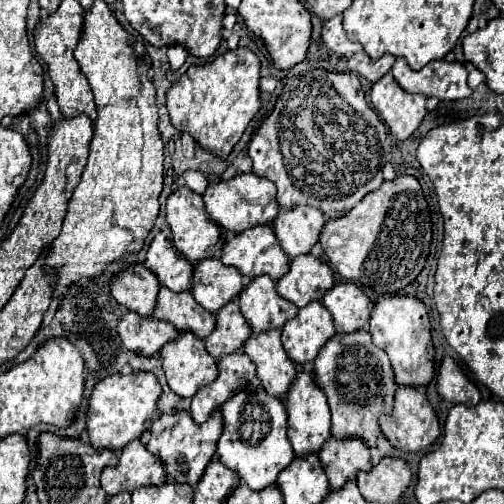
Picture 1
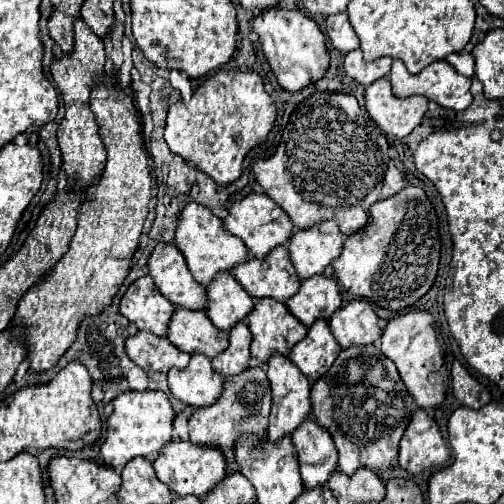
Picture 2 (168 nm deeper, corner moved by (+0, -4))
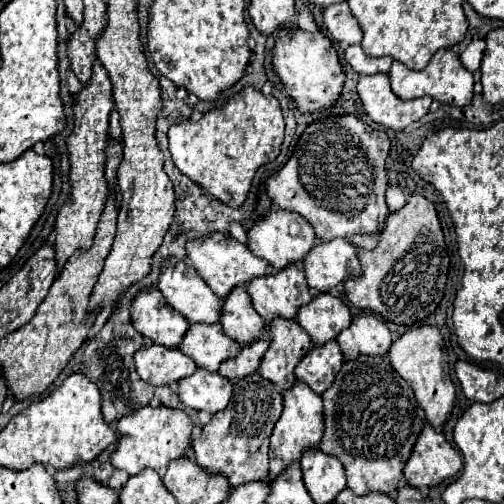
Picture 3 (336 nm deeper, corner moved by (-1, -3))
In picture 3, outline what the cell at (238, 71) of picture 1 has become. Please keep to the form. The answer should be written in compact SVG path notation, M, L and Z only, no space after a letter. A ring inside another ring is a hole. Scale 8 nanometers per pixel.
M244 86L220 108L204 112L198 122L184 120L168 130L170 154L176 168L200 184L216 200L238 208L252 184L258 166L274 160L284 138L284 118L274 96L264 96L252 86Z

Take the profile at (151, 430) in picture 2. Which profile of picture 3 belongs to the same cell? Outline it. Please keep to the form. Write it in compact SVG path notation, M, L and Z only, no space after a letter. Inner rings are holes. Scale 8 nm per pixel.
M164 404L156 408L154 406L138 408L118 420L118 446L110 454L110 462L114 468L120 468L130 476L138 474L142 468L154 470L166 468L170 460L184 456L184 450L190 446L190 434L192 434L192 420L184 410L168 408Z

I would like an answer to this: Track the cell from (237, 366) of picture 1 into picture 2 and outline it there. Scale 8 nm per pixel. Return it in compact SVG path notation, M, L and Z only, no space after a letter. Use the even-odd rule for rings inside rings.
M251 367L235 377L227 377L219 403L211 407L201 407L189 417L189 441L195 445L221 449L227 459L227 473L239 471L239 465L235 463L235 443L245 433L265 437L269 411L271 411L271 387L267 375L261 367Z

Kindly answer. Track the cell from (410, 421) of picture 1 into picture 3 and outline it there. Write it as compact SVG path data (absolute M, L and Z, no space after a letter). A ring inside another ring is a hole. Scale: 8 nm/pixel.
M424 424L416 446L404 466L404 478L410 486L434 486L448 478L454 478L462 468L462 456L446 442L444 434L436 432L430 424Z

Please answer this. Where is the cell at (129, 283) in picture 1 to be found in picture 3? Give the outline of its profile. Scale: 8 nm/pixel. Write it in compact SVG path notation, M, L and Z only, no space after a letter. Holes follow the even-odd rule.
M142 288L130 306L132 326L154 344L176 348L188 330L188 320L174 312L156 288Z

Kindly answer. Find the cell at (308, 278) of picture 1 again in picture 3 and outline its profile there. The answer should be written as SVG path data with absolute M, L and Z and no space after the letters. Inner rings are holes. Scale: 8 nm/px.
M328 292L316 294L308 306L302 306L296 322L310 334L312 344L320 346L334 340L342 328L350 326L352 314L340 296Z

